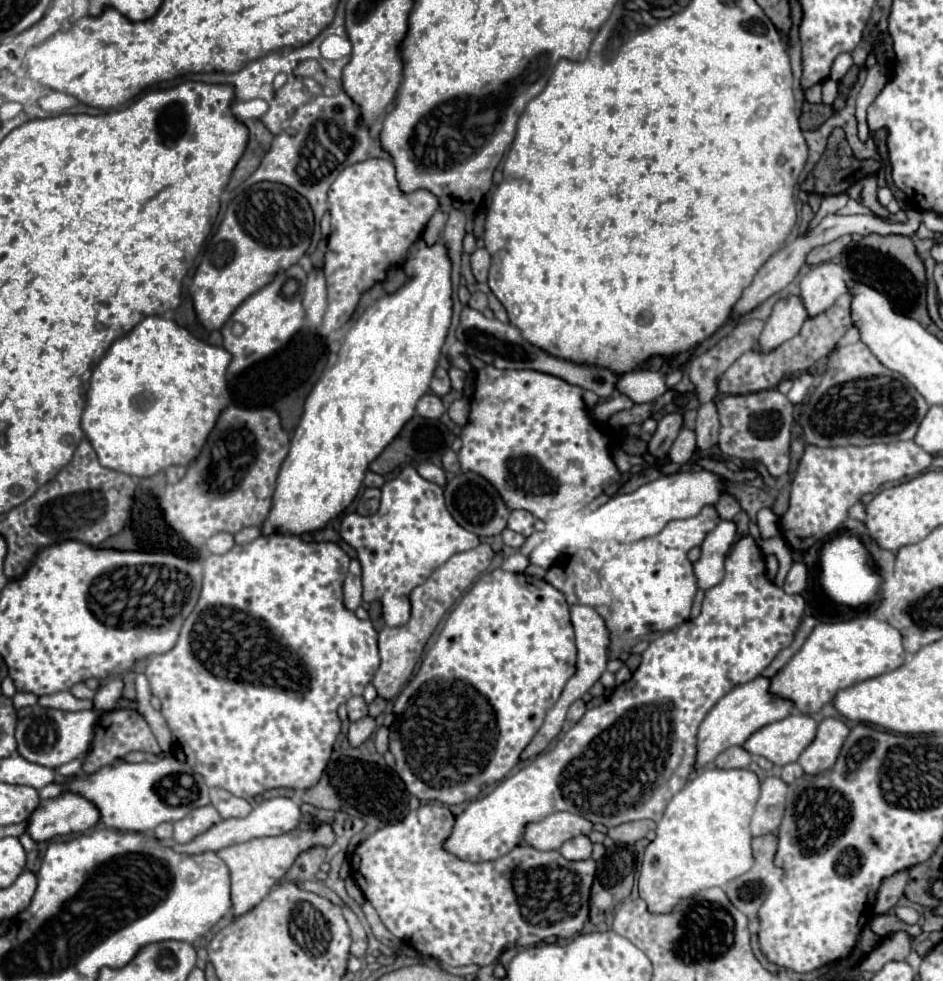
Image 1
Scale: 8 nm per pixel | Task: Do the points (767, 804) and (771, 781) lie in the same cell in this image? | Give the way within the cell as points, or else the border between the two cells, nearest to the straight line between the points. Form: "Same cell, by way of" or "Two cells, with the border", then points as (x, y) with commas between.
Same cell, by way of (765, 793)

